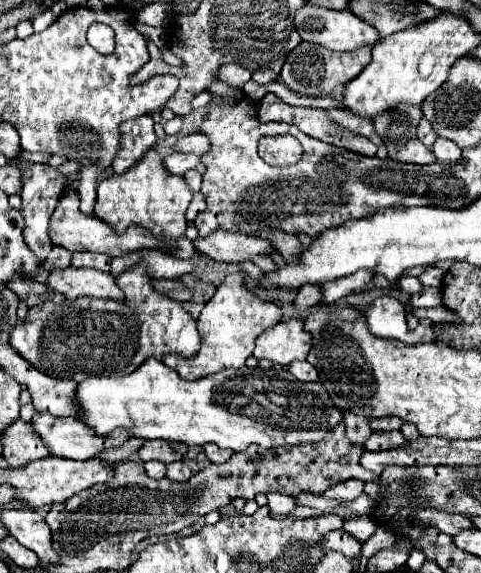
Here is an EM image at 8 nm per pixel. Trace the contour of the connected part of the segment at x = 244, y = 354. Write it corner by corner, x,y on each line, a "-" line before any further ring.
245,271
231,273
217,287
217,291
209,299
209,303
205,303
205,307
197,319
199,335
203,337
203,349
199,351
199,355
193,357
191,361
171,355
171,357
165,357
163,363
167,367
171,367
173,371
177,371
177,375
185,381
195,381
195,379
213,375
223,369
241,369
241,367
245,367
245,361
253,355
255,339
265,329
277,325
281,319
283,319
281,307
255,295
245,279

